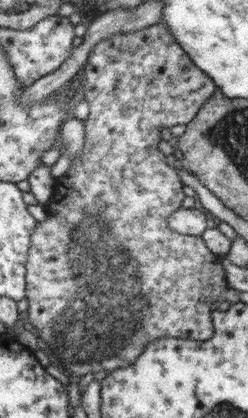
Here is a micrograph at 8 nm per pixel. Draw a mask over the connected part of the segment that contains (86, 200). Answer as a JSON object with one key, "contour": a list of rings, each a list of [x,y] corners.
{"contour":[[[158,22],[157,24],[150,24],[144,29],[134,30],[133,32],[126,32],[101,39],[89,53],[87,62],[83,68],[83,80],[80,85],[81,94],[85,97],[85,104],[89,107],[89,115],[84,124],[84,148],[71,157],[70,175],[68,177],[60,176],[56,179],[57,185],[61,185],[68,191],[62,193],[55,193],[52,197],[51,205],[47,205],[46,209],[60,210],[54,211],[56,216],[64,214],[64,209],[76,209],[76,217],[82,217],[82,221],[76,221],[76,227],[70,235],[69,254],[72,261],[72,271],[77,276],[76,281],[79,285],[79,290],[76,299],[56,318],[52,319],[52,325],[48,329],[38,331],[34,327],[34,333],[38,333],[38,337],[50,346],[55,356],[60,363],[71,371],[74,375],[74,380],[78,376],[86,373],[98,372],[106,369],[111,372],[120,367],[128,367],[133,365],[139,355],[144,351],[144,348],[160,338],[179,338],[184,340],[208,341],[214,335],[213,321],[211,320],[210,305],[216,303],[220,295],[229,289],[227,274],[224,267],[221,265],[222,258],[216,256],[212,251],[206,247],[205,241],[200,237],[188,237],[180,235],[176,231],[172,231],[168,227],[168,218],[179,208],[182,208],[185,194],[182,190],[183,184],[178,172],[175,168],[168,165],[166,162],[166,155],[158,150],[158,142],[161,140],[160,133],[165,127],[171,128],[174,125],[182,123],[188,124],[194,119],[194,116],[199,112],[199,109],[204,105],[204,102],[216,91],[217,85],[186,55],[186,52],[178,45],[178,42],[172,37],[169,29],[165,23]]]}

